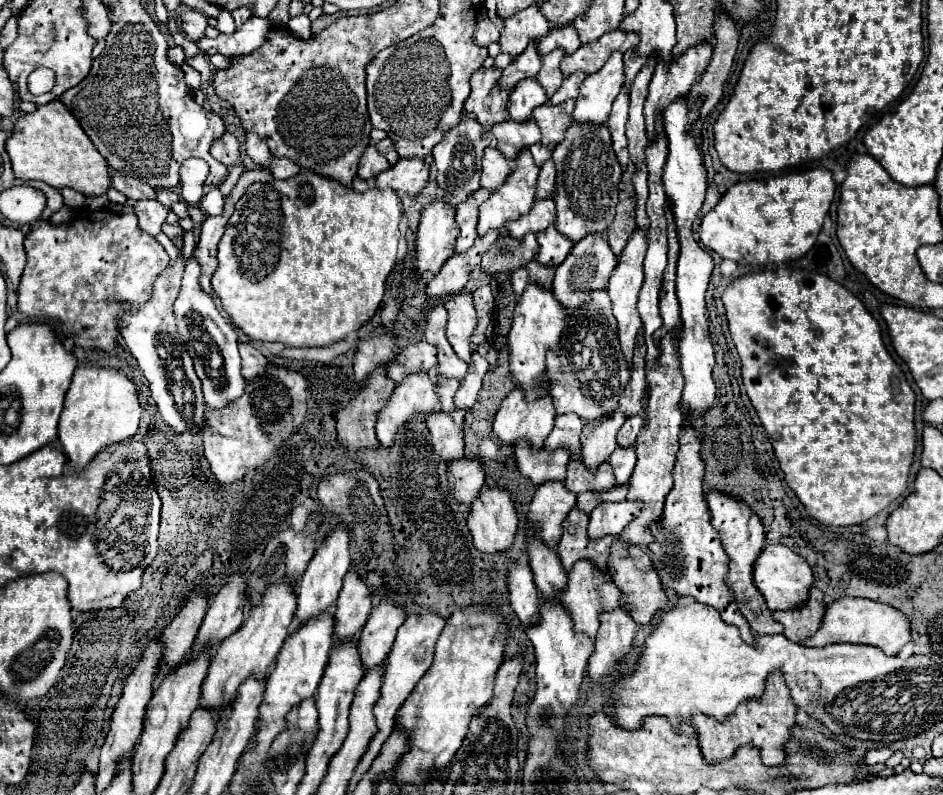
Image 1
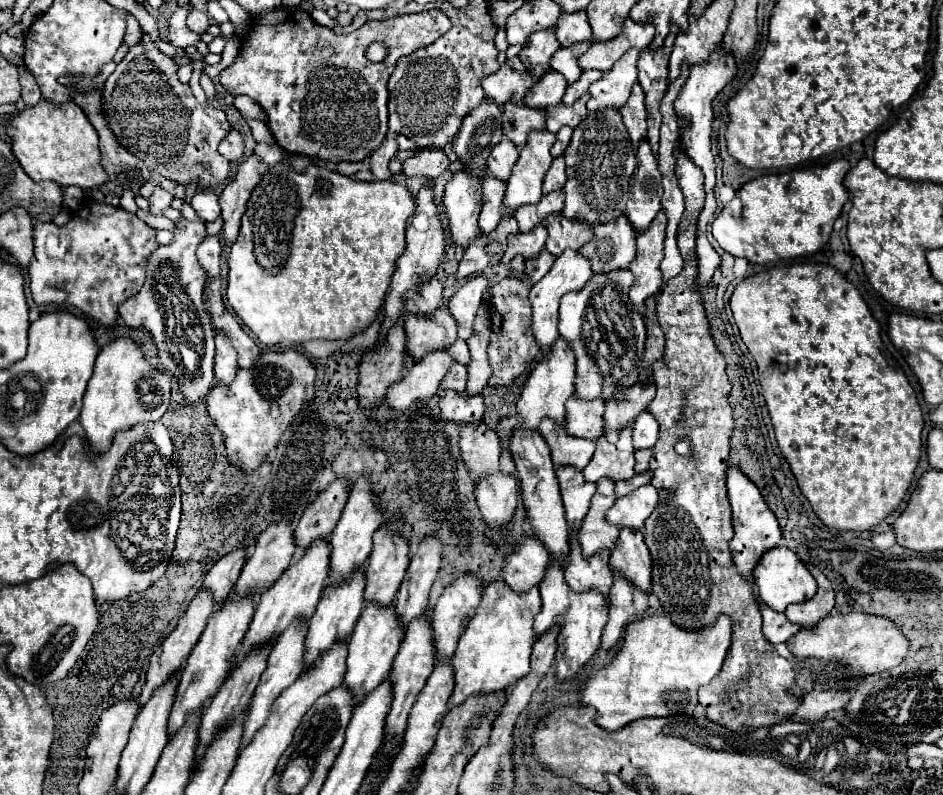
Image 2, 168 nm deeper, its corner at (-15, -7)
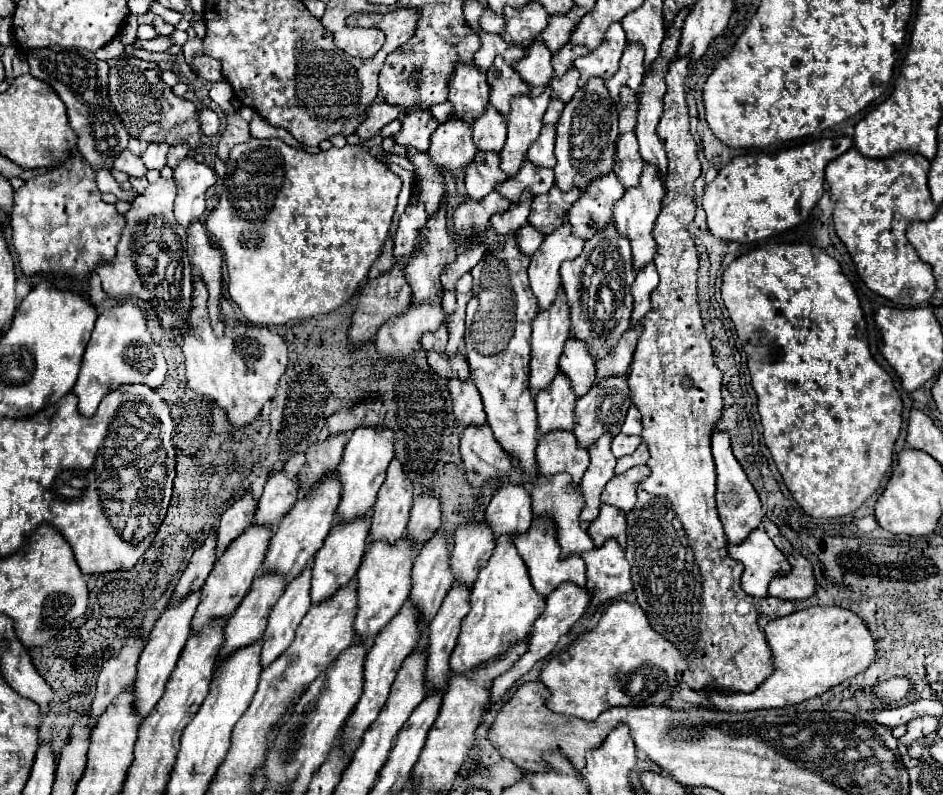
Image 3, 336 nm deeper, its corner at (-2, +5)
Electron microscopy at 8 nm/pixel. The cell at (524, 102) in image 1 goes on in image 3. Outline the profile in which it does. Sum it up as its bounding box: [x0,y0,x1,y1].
[514,37,554,85]

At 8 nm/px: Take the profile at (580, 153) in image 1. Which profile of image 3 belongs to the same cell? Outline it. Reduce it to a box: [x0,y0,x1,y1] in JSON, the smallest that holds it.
[556,77,618,191]

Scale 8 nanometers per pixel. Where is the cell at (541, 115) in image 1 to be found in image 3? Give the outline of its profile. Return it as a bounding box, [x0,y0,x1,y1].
[550,67,580,103]

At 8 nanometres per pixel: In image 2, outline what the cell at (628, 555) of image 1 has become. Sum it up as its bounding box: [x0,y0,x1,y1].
[611,529,651,593]

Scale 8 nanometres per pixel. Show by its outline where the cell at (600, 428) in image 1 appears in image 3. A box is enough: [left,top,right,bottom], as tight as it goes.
[596,323,642,379]

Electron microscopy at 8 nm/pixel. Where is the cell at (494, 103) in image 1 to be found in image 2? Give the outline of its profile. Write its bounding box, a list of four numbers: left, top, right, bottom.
[483,57,533,107]

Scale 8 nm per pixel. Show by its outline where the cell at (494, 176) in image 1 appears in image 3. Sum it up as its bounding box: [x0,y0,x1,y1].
[474,107,506,151]

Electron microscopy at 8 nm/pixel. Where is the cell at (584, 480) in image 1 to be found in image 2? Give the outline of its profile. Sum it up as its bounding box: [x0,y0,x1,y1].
[583,425,633,483]

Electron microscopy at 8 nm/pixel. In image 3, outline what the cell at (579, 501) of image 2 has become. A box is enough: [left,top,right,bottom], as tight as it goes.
[536,431,588,483]

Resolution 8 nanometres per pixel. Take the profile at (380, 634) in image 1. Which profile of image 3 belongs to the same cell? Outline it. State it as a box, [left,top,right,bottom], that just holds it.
[406,493,442,545]

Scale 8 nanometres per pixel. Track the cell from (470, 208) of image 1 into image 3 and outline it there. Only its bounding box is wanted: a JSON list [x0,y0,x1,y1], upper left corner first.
[464,151,506,199]

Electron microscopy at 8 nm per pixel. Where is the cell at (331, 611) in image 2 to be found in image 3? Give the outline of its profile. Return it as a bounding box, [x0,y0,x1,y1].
[312,515,370,603]

